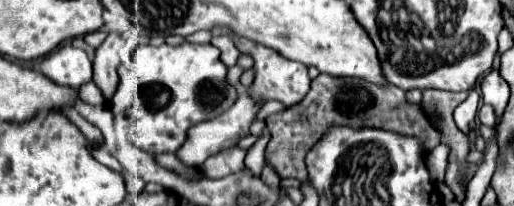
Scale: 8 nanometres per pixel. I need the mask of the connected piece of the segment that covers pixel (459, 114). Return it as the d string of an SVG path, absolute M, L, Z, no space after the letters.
M471 90L469 98L455 108L455 124L463 134L469 134L469 122L477 116L477 108L479 108L477 102L479 102L479 94Z

